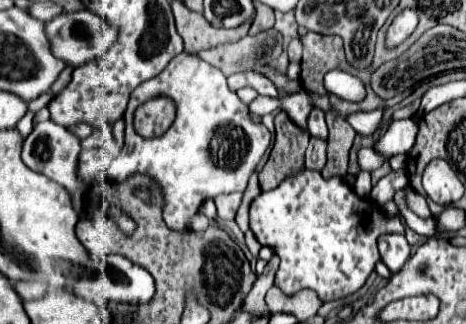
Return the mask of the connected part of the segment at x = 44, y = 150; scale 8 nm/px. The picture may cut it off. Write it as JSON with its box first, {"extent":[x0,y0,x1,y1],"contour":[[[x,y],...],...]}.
{"extent":[23,120,85,212],"contour":[[[51,120],[35,124],[33,130],[31,130],[31,134],[23,142],[23,162],[31,170],[35,170],[39,174],[45,174],[47,178],[51,178],[57,184],[61,184],[63,188],[67,188],[69,194],[71,194],[71,198],[73,198],[75,208],[81,212],[81,200],[83,200],[85,184],[77,176],[77,158],[79,158],[79,152],[81,152],[79,138],[71,130],[59,126],[59,124],[51,122]]]}

